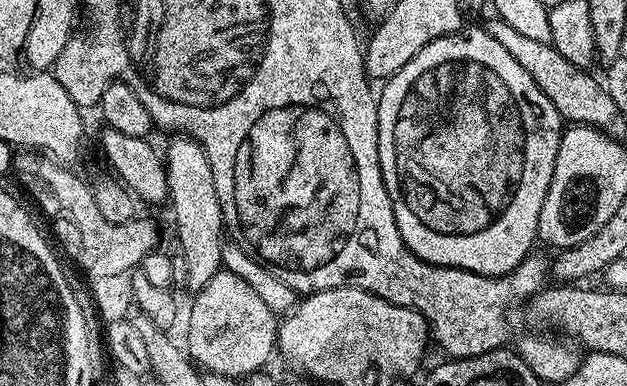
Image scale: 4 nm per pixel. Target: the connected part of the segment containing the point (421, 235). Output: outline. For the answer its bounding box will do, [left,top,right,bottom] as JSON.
[377,27,563,276]

